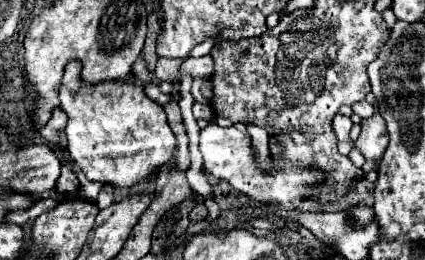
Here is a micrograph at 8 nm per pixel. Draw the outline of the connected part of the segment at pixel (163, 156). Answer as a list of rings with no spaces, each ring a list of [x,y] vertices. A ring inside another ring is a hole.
[[[70,60],[58,88],[58,100],[60,100],[60,108],[68,116],[68,126],[64,130],[66,138],[70,136],[68,152],[90,180],[108,182],[114,188],[132,188],[136,184],[148,182],[150,172],[154,168],[160,168],[166,162],[174,162],[176,138],[168,126],[166,112],[160,104],[156,104],[146,96],[142,86],[134,82],[122,82],[122,80],[82,84],[82,62]]]

